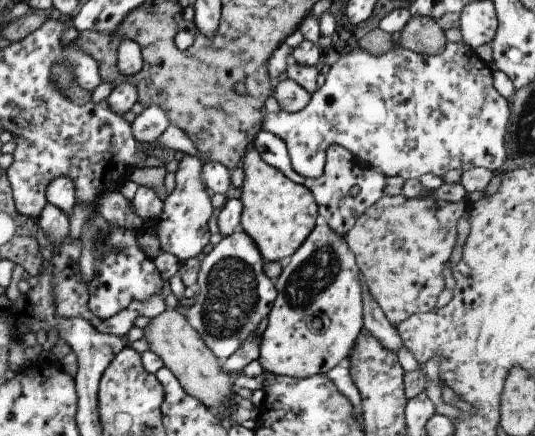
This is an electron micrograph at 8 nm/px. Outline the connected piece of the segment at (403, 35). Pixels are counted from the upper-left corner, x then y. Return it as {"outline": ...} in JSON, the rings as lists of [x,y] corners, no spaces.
{"outline":[[[411,16],[400,32],[400,46],[421,55],[441,52],[447,42],[444,31],[429,17]]]}

